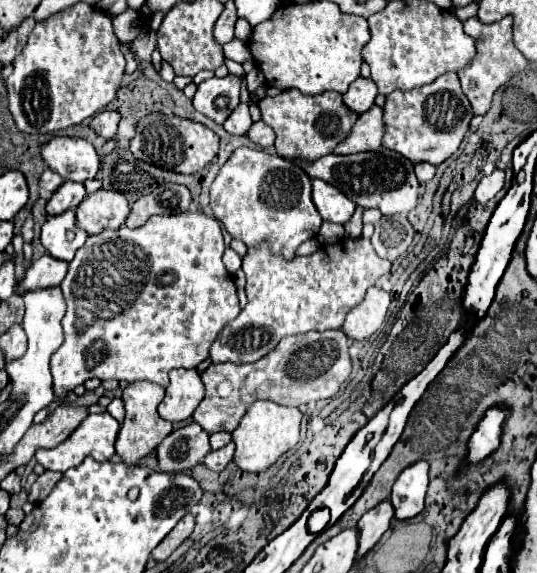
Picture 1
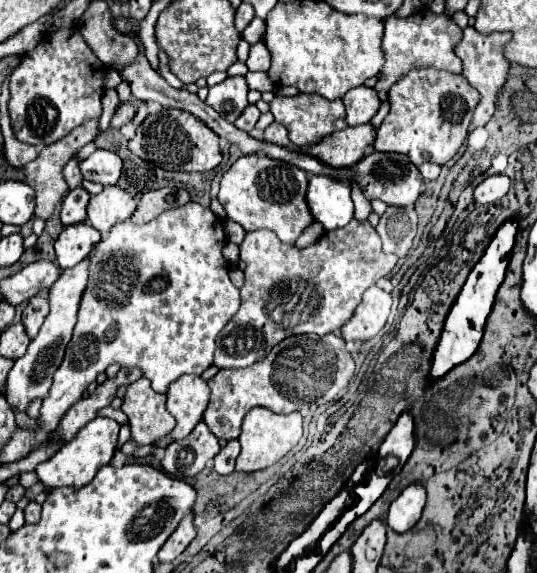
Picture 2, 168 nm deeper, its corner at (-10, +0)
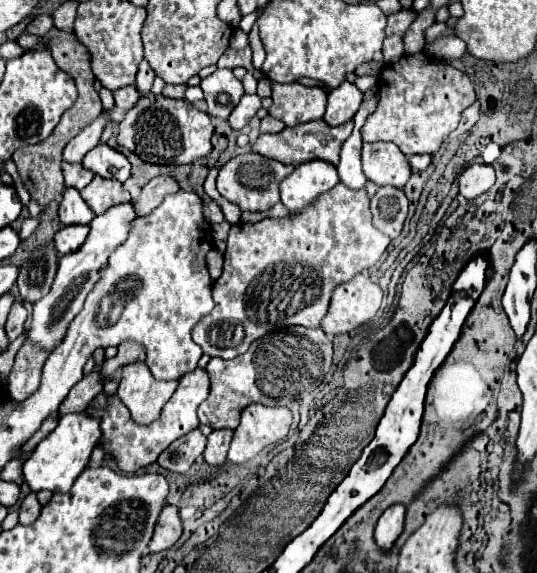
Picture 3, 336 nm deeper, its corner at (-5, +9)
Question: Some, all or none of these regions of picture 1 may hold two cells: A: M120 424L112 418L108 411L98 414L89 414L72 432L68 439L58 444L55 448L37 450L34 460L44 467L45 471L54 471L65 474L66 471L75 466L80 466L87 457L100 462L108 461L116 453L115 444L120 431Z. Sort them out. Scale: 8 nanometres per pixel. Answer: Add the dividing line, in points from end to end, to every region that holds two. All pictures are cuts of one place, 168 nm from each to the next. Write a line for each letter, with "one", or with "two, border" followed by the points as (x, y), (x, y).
A: one

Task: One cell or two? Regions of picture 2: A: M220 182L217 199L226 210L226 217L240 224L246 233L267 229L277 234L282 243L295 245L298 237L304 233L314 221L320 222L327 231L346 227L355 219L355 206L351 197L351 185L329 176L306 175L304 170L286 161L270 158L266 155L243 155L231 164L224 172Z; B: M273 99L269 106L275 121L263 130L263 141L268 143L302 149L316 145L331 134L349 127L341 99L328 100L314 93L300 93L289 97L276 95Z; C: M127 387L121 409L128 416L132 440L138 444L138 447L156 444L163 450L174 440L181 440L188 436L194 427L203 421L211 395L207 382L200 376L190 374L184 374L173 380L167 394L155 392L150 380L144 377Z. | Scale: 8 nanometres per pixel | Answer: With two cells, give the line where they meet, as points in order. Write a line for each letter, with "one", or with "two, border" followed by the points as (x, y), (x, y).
A: two, border (309, 177), (306, 200), (315, 220)
B: two, border (275, 121), (287, 131), (287, 137), (291, 146)
C: two, border (165, 394), (165, 406), (175, 420), (175, 426), (156, 444)

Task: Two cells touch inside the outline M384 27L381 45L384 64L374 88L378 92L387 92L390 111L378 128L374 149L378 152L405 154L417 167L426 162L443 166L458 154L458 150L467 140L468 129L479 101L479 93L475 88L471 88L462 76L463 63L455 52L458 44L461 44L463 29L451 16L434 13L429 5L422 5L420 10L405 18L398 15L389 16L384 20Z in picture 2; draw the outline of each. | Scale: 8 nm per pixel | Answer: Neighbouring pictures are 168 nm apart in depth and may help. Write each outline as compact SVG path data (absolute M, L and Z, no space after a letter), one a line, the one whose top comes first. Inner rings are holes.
M422 5L420 10L405 18L398 15L389 16L384 20L384 27L381 45L384 64L379 72L378 83L374 86L378 92L389 92L394 84L413 71L434 67L436 70L454 74L462 72L463 63L455 49L461 44L463 29L452 20L451 16L434 13L429 5Z
M434 67L409 72L409 75L394 84L387 94L390 111L378 128L373 144L376 151L405 154L417 167L426 162L443 166L458 154L458 150L468 138L468 129L472 124L474 111L479 101L479 93L475 88L471 88L462 73L454 74L454 72L436 70Z

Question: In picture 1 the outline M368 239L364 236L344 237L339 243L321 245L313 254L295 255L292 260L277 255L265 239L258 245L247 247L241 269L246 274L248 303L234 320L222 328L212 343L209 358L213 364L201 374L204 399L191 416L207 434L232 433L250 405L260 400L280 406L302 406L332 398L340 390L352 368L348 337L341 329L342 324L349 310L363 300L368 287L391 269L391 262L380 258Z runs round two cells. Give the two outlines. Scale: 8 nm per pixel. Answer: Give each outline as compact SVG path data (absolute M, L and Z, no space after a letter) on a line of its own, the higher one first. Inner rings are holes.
M344 237L339 243L321 245L313 254L295 255L292 260L277 255L265 239L247 247L241 269L246 274L248 303L212 343L209 358L213 364L256 362L285 336L341 329L349 310L363 300L368 287L391 269L391 262L380 258L368 239Z
M342 329L285 336L275 349L256 362L210 364L201 374L204 399L191 417L209 435L215 432L232 433L250 405L257 401L292 407L332 398L348 380L350 368L348 337Z

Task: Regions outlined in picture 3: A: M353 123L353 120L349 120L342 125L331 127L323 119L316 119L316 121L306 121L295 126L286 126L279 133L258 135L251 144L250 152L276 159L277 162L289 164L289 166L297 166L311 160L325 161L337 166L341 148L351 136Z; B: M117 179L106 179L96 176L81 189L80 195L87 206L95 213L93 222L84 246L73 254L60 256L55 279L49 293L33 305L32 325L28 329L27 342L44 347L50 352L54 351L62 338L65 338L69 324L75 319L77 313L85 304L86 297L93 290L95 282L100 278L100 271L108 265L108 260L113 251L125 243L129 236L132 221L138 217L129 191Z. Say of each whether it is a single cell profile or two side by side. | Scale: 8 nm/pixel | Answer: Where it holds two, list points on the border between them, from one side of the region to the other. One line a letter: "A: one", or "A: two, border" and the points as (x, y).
A: one
B: two, border (131, 202), (114, 204), (96, 216)

